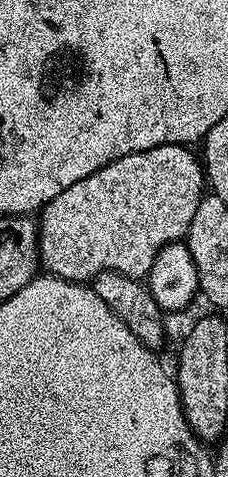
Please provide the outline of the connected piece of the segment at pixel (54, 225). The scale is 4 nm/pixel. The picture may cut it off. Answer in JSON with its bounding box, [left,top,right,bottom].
[36,143,204,284]

